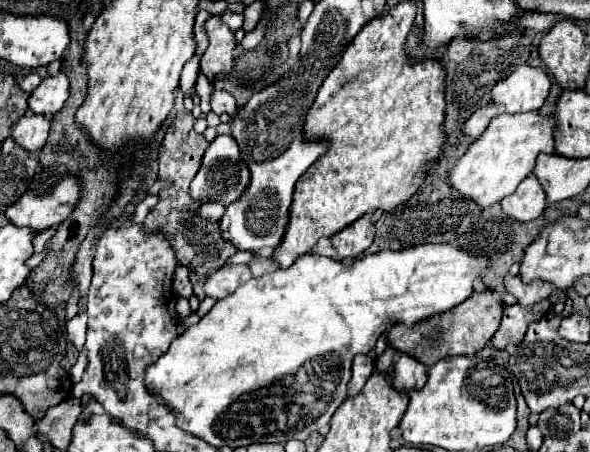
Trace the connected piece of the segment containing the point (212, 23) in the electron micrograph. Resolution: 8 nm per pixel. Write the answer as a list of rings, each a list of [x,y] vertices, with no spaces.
[[[209,17],[203,25],[209,47],[201,57],[201,71],[211,79],[219,81],[225,79],[233,69],[233,51],[237,47],[233,31],[219,21],[219,17]]]

